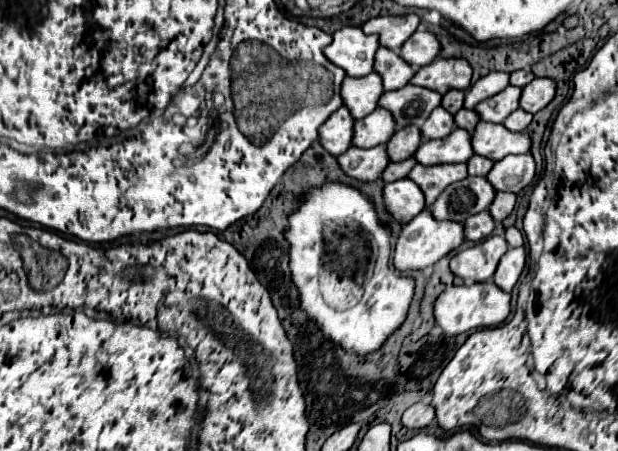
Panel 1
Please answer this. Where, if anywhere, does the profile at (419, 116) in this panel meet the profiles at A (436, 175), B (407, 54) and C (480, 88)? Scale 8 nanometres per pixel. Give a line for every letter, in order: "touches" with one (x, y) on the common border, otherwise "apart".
A: apart
B: apart
C: apart

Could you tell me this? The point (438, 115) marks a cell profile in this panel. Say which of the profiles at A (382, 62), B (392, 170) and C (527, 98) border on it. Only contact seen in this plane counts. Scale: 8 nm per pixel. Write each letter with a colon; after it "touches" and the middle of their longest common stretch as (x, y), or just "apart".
A: apart
B: apart
C: apart

